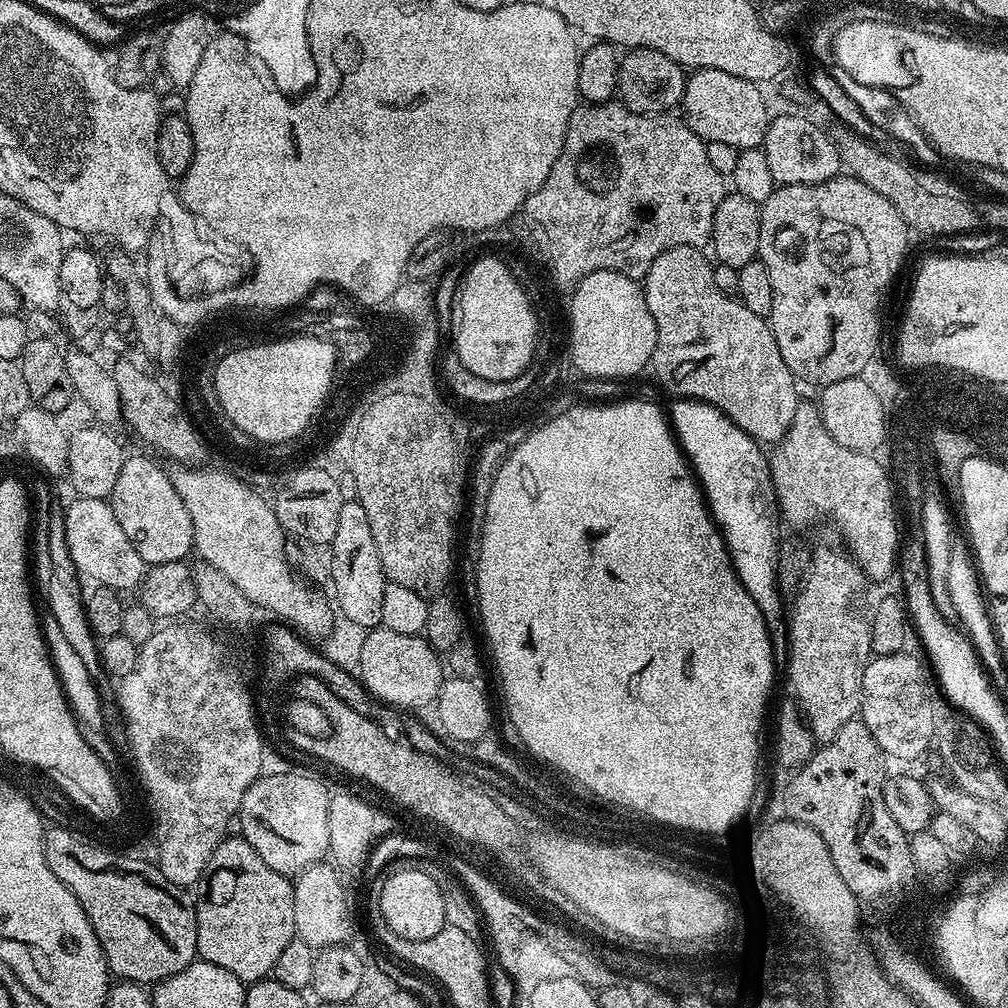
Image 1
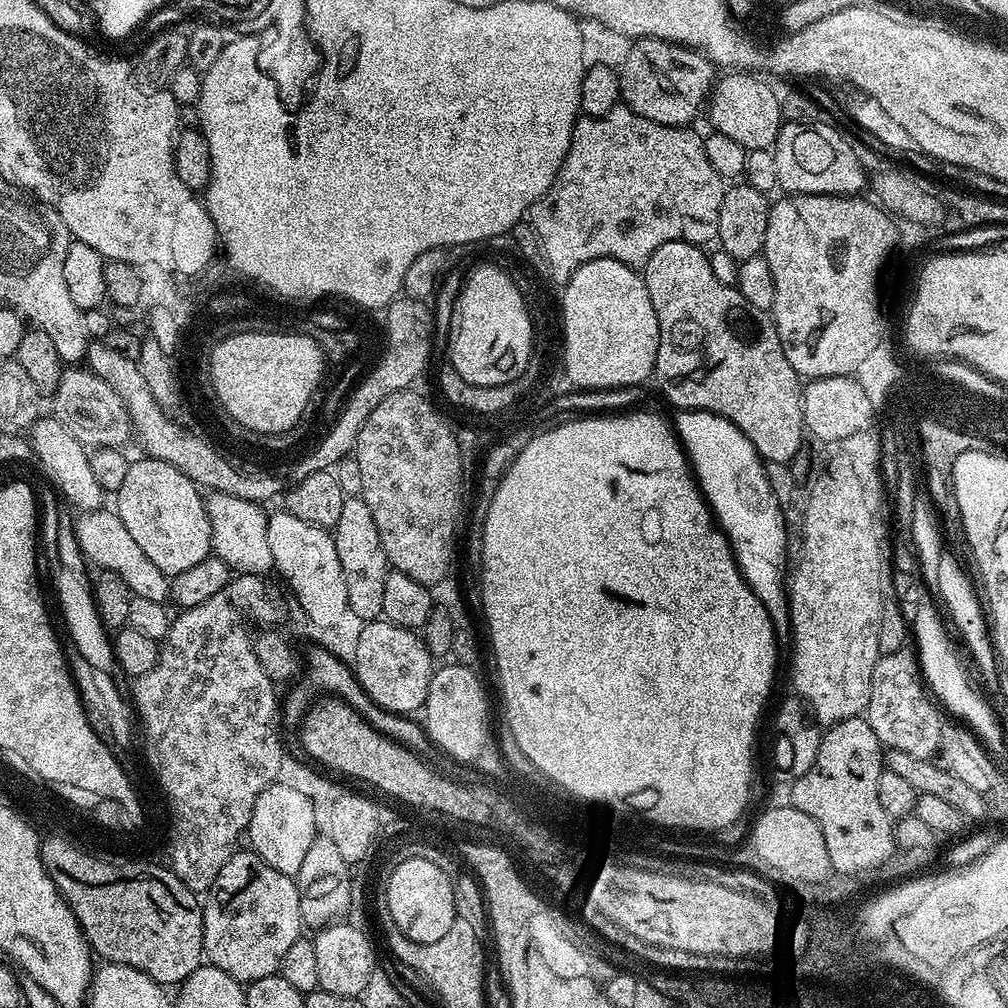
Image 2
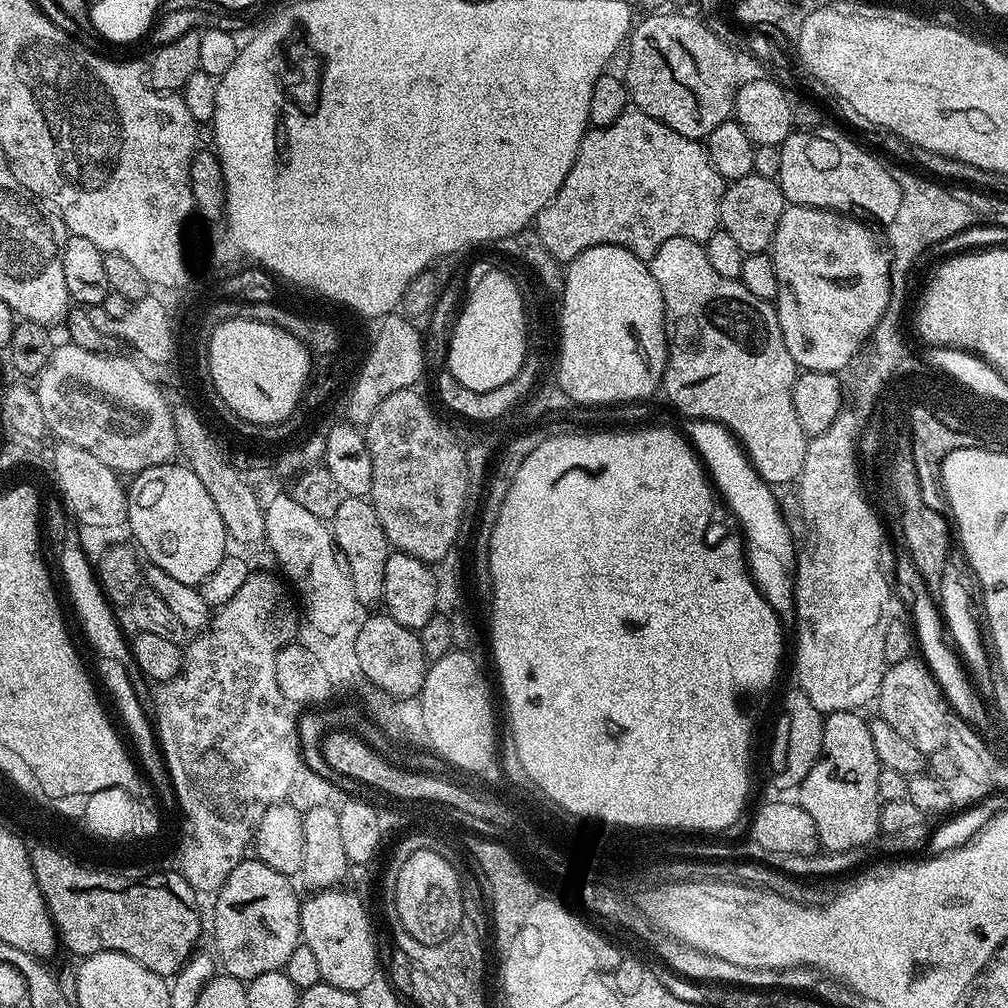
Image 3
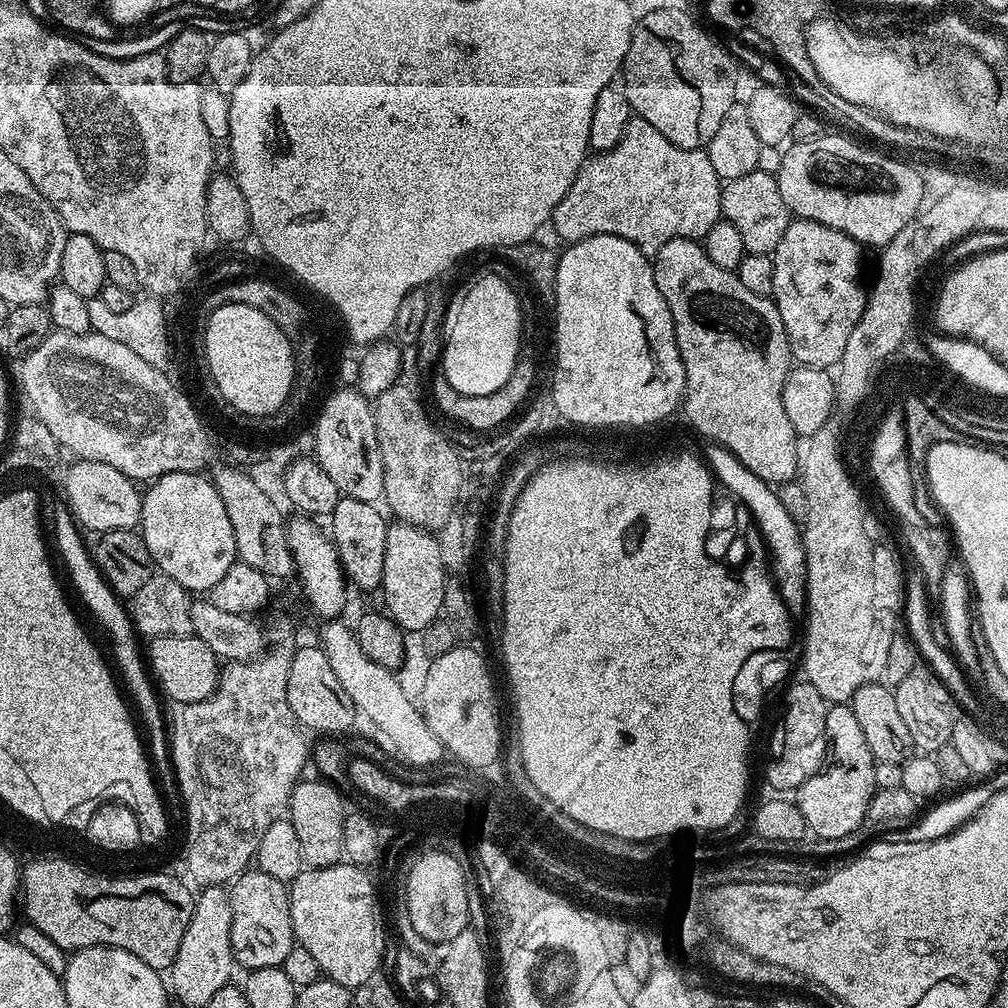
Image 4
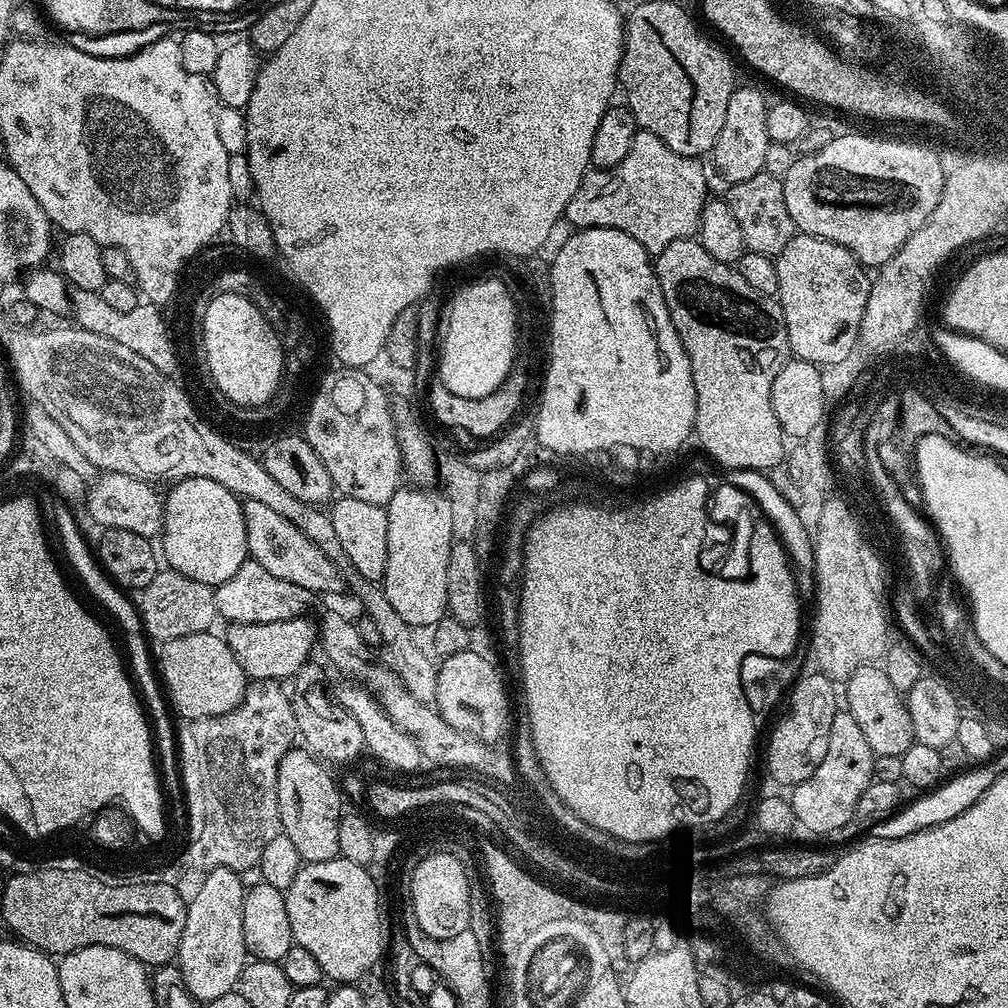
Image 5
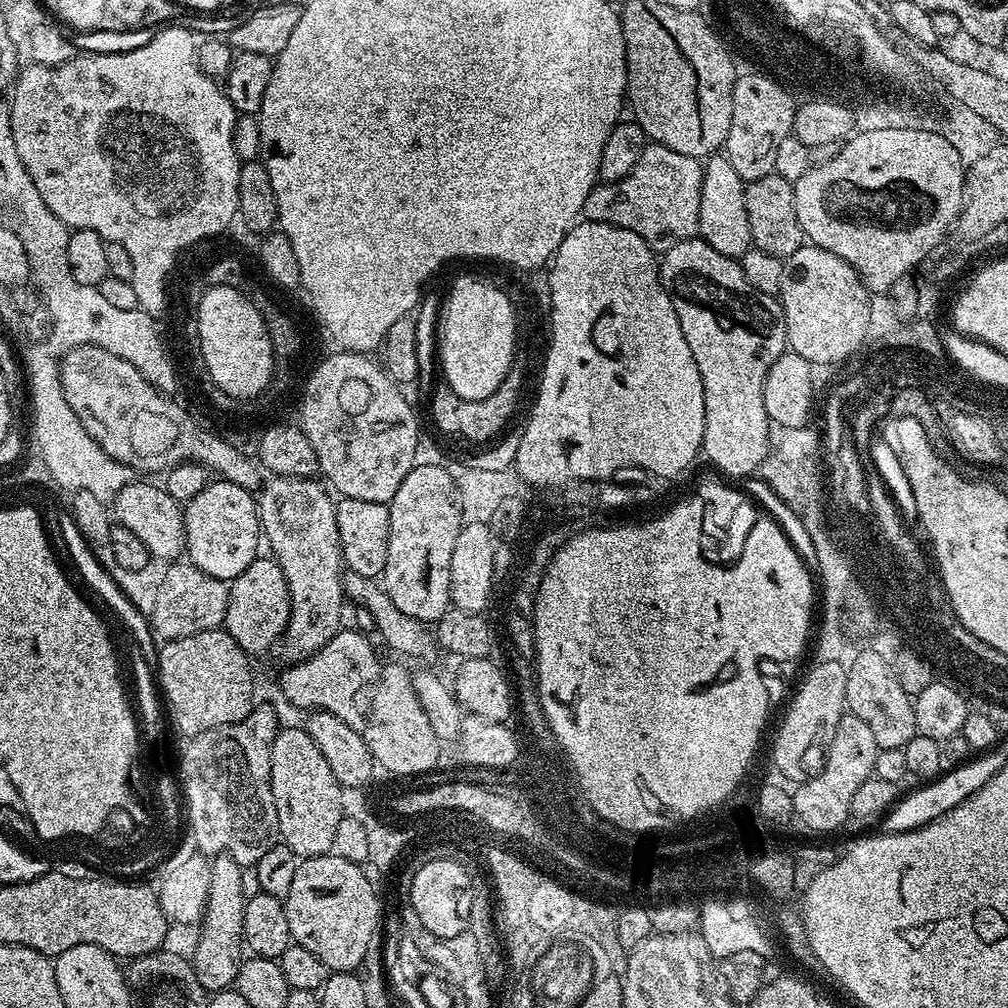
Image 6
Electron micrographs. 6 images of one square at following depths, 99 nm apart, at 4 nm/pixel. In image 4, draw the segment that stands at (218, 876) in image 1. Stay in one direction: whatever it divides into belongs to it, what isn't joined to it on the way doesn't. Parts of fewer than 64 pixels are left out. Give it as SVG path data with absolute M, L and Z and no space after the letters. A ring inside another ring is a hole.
M245 870L231 885L230 897L233 914L233 921L230 922L230 946L233 947L235 963L240 968L244 967L244 970L281 967L296 939L285 881L270 878L270 874L259 870Z

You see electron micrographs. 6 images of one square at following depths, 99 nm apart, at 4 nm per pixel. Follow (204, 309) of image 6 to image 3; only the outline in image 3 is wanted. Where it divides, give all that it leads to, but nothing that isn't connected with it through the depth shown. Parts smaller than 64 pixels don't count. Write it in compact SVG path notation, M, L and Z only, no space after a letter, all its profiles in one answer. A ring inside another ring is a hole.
M227 320L217 329L217 335L212 339L212 372L214 380L211 387L216 389L218 396L229 409L236 412L247 421L275 422L289 412L291 402L300 392L308 360L300 352L300 344L292 341L292 336L284 336L278 326L266 326L266 322L253 320Z

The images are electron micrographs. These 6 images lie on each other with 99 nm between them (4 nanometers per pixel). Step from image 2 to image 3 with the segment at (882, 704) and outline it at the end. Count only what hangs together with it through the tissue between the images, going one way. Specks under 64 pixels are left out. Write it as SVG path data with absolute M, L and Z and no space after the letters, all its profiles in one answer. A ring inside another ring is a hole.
M919 655L907 656L902 658L902 662L894 662L885 667L879 704L879 719L890 722L890 726L894 726L894 730L898 730L898 734L902 734L902 738L906 738L913 746L918 746L918 750L929 754L945 747L950 713L948 701L944 699L944 691L934 674Z

